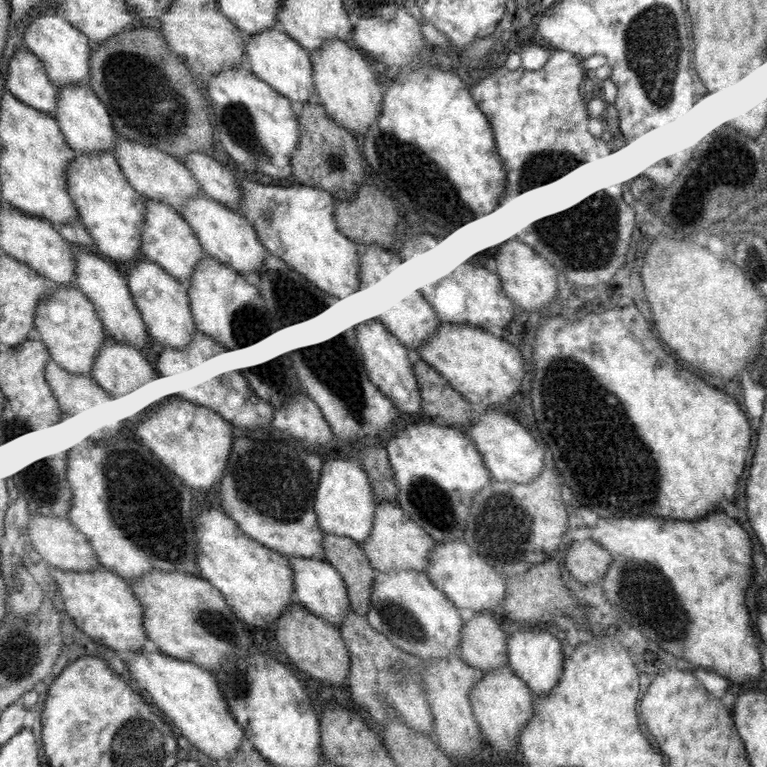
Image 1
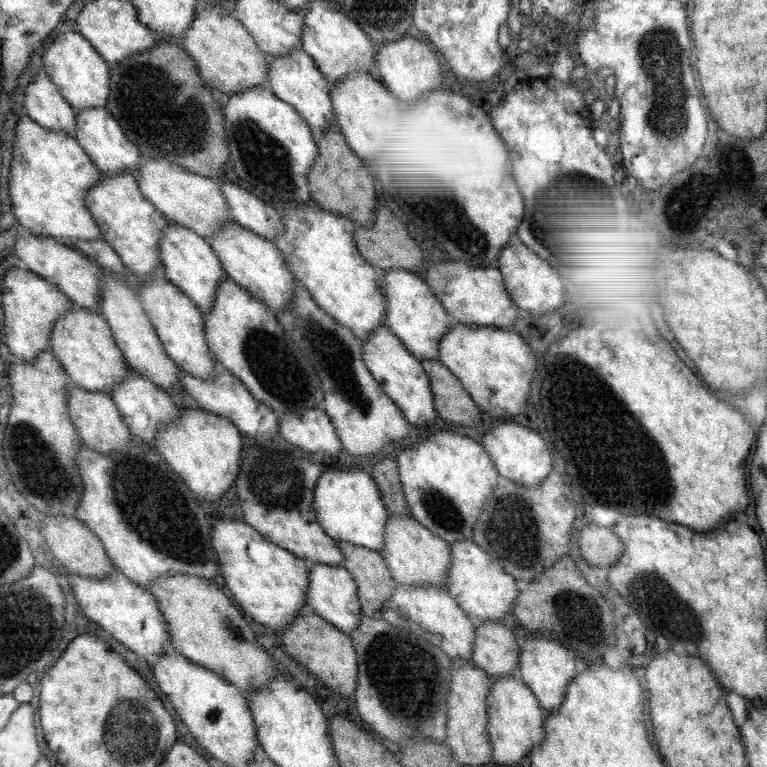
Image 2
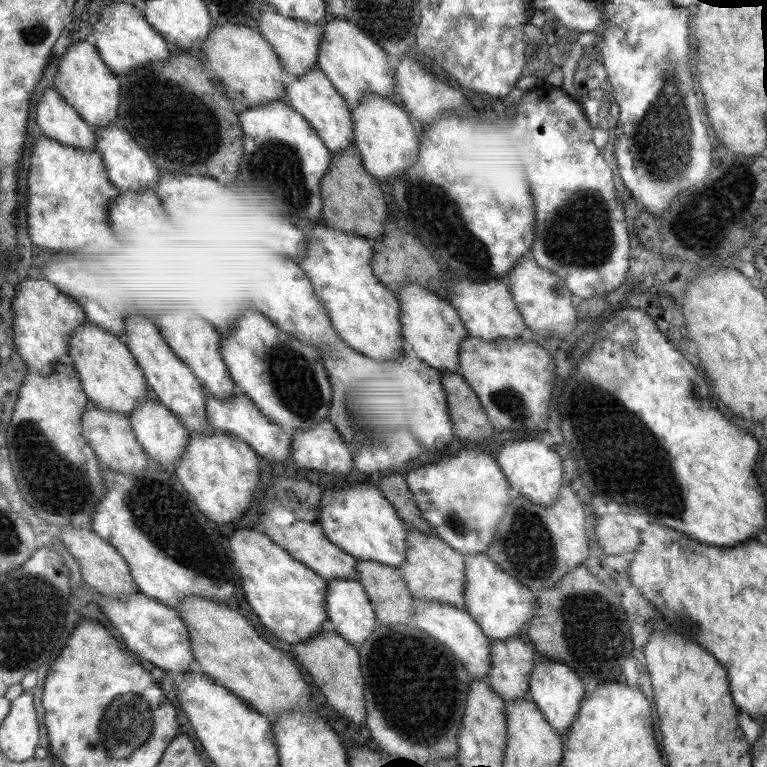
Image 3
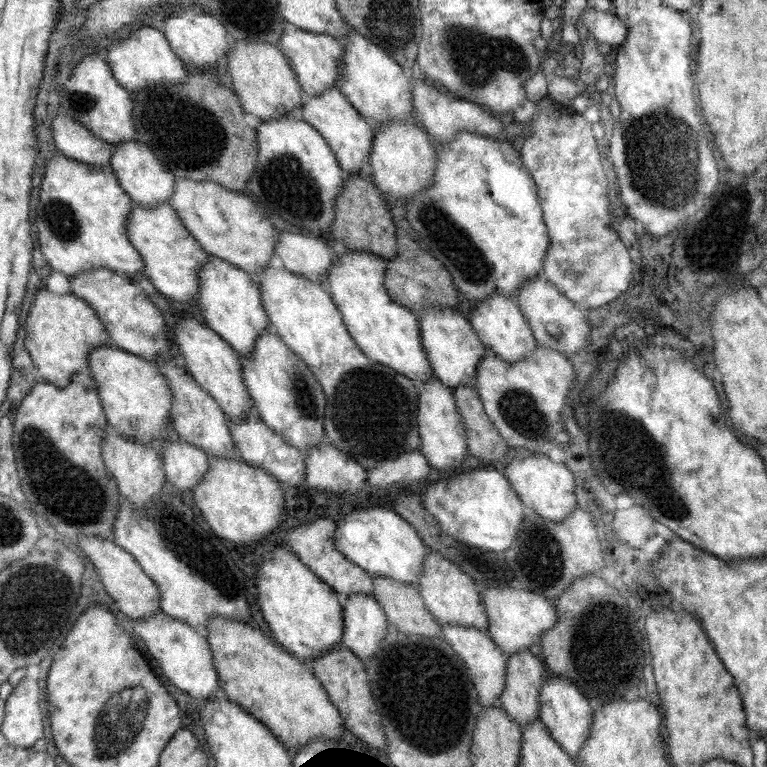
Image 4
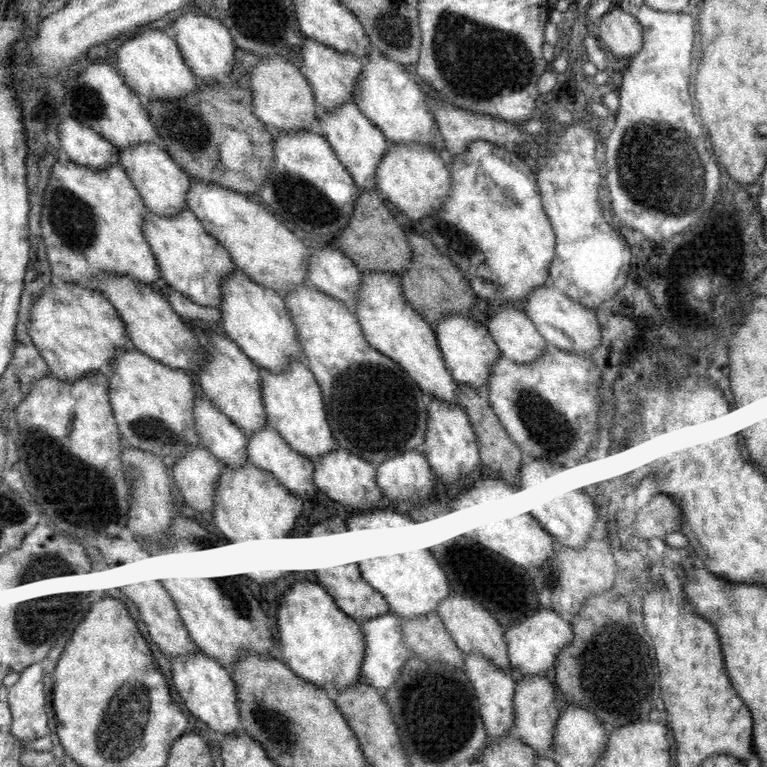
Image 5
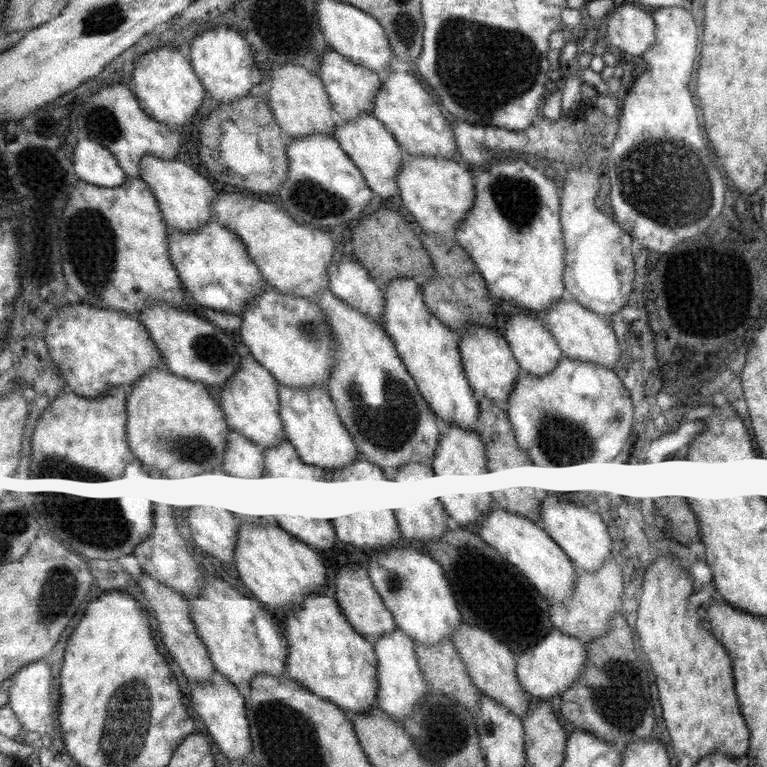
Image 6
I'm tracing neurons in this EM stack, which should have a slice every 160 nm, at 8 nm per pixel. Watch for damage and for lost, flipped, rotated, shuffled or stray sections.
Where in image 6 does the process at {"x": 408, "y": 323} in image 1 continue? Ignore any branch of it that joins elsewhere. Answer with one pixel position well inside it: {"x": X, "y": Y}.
{"x": 487, "y": 359}

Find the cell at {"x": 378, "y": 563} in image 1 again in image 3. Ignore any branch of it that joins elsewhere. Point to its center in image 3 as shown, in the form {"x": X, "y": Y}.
{"x": 433, "y": 571}

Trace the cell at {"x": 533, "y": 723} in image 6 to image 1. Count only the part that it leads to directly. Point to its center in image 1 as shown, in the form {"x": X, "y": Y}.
{"x": 483, "y": 644}

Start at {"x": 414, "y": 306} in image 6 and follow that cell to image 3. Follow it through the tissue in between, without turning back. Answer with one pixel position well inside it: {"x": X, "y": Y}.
{"x": 367, "y": 314}

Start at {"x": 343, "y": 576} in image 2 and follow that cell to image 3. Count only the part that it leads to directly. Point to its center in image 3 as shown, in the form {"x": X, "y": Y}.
{"x": 352, "y": 614}

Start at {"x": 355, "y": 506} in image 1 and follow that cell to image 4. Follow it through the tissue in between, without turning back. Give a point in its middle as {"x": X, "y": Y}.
{"x": 379, "y": 541}

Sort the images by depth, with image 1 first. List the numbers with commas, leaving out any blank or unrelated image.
1, 2, 3, 4, 5, 6

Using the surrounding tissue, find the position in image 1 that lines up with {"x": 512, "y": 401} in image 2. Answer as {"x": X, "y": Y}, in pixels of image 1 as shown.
{"x": 517, "y": 412}

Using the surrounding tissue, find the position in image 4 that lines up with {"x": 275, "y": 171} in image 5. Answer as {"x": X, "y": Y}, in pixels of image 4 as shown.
{"x": 276, "y": 176}

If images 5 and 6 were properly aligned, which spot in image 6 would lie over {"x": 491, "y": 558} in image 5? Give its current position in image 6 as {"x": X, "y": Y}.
{"x": 489, "y": 560}

